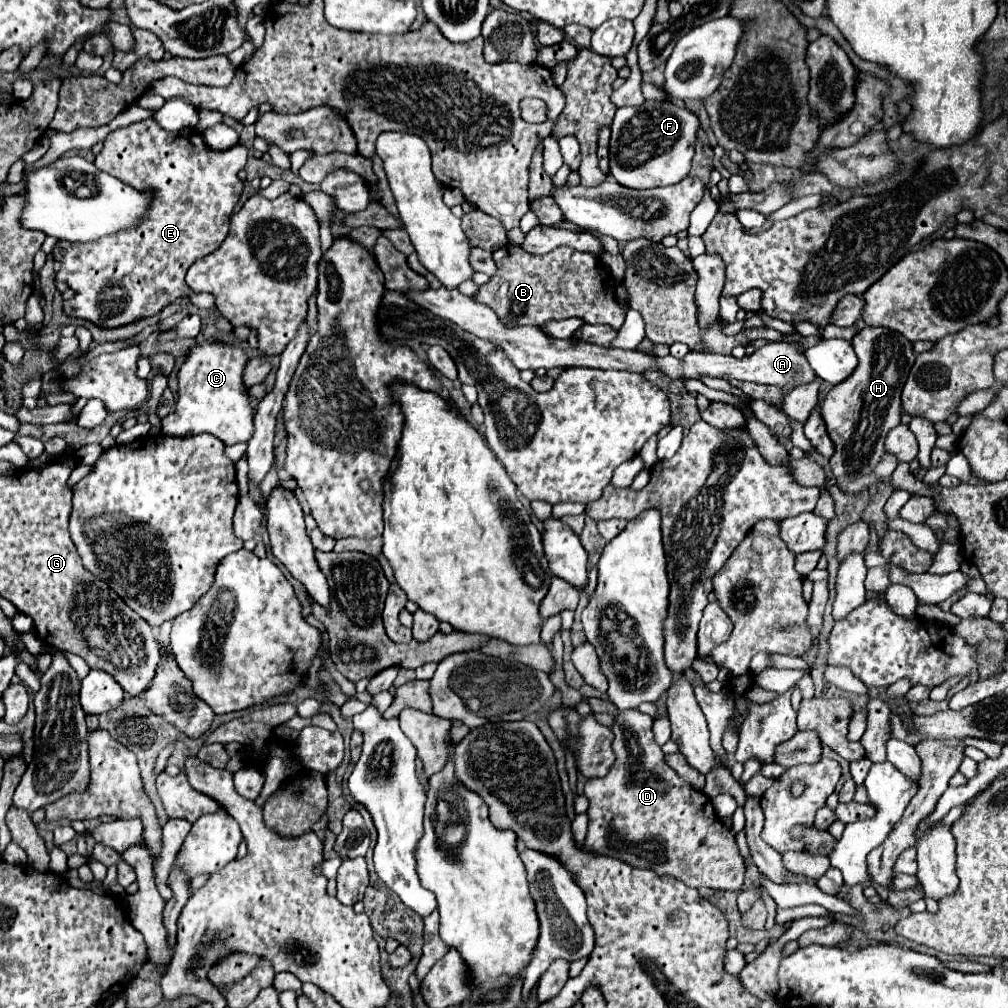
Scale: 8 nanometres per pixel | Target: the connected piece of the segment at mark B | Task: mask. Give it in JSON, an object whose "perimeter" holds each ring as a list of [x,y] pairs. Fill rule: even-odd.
{"perimeter":[[[507,244],[493,252],[493,260],[497,264],[497,274],[491,278],[489,284],[479,288],[475,296],[477,302],[491,306],[505,324],[525,324],[525,326],[541,326],[543,320],[565,320],[565,318],[581,318],[585,324],[607,324],[613,330],[619,330],[625,322],[625,308],[615,300],[615,280],[603,262],[585,252],[577,252],[567,246],[559,246],[545,256],[531,256],[521,246]]]}

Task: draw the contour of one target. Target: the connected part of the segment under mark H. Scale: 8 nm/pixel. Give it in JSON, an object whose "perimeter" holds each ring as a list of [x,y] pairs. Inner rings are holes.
{"perimeter":[[[865,326],[851,340],[859,366],[841,384],[833,386],[821,402],[821,414],[827,424],[827,432],[833,440],[835,454],[829,464],[835,476],[835,484],[845,494],[861,494],[879,480],[873,478],[873,468],[885,454],[885,436],[901,422],[901,388],[913,366],[913,344],[899,332],[883,326]],[[859,406],[859,420],[857,420]]]}

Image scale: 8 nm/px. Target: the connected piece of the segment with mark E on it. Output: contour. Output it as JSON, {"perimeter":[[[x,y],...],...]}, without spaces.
{"perimeter":[[[147,118],[111,132],[103,142],[103,150],[95,156],[95,166],[139,192],[153,192],[153,200],[149,202],[149,210],[145,212],[141,224],[135,226],[133,232],[121,230],[87,243],[57,242],[53,258],[61,262],[61,270],[55,274],[55,278],[67,282],[69,288],[75,290],[75,296],[63,302],[63,312],[73,318],[89,320],[101,328],[119,328],[141,318],[155,316],[183,296],[187,296],[194,306],[213,311],[214,296],[193,292],[185,284],[185,274],[195,260],[215,252],[227,238],[231,212],[243,192],[243,182],[237,178],[237,172],[245,168],[245,162],[247,148],[241,144],[225,152],[217,152],[205,144],[197,130],[187,128],[181,132],[167,132],[155,122],[155,118]]]}

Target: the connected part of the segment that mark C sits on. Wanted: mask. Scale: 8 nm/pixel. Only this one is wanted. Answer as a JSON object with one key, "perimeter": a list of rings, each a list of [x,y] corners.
{"perimeter":[[[203,340],[203,342],[193,342],[189,348],[189,354],[185,356],[185,362],[181,364],[177,372],[179,380],[179,400],[175,404],[175,412],[165,416],[161,420],[161,434],[167,436],[187,436],[191,434],[203,434],[209,432],[217,438],[221,438],[227,446],[237,444],[237,442],[247,442],[253,434],[253,408],[249,404],[249,390],[243,384],[243,370],[247,366],[247,352],[239,346],[231,346],[219,340]]]}

